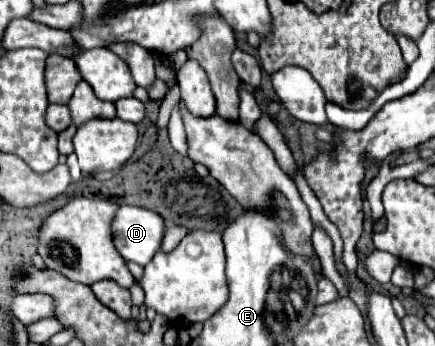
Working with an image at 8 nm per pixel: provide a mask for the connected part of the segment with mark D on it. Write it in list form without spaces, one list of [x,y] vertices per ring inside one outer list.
[[[120,205],[112,223],[112,235],[120,255],[138,265],[150,263],[162,245],[164,233],[166,221],[162,215],[134,205]]]

